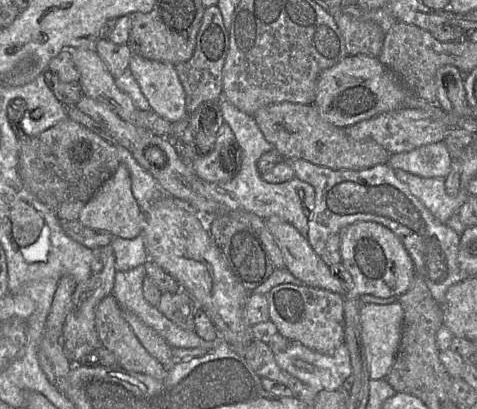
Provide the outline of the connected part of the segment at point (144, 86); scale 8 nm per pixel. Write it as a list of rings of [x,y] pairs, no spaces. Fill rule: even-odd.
[[[132,54],[129,69],[151,111],[171,123],[188,117],[185,91],[172,64]]]

